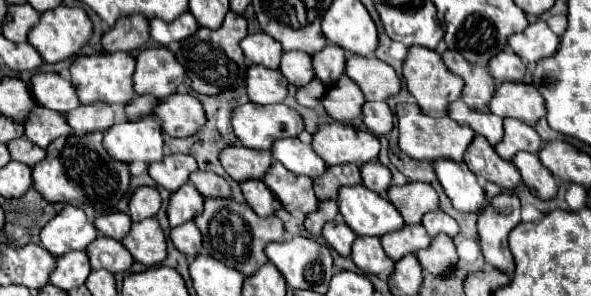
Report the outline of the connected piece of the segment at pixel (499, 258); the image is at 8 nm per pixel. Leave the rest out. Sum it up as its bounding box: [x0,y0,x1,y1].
[477,192,521,276]

